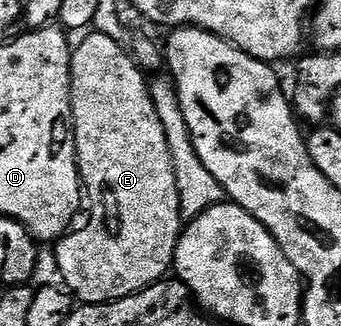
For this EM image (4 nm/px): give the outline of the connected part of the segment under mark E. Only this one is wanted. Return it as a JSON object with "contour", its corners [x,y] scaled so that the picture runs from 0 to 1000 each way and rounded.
{"contour":[[[279,95],[258,107],[211,156],[211,399],[223,408],[235,549],[282,644],[249,702],[191,715],[161,742],[158,764],[196,896],[249,936],[305,936],[384,899],[413,899],[431,874],[455,874],[496,847],[534,681],[516,515],[425,227],[355,129]]]}

